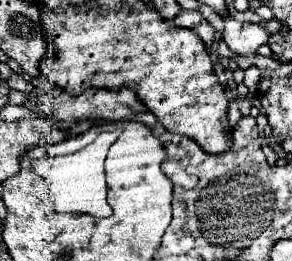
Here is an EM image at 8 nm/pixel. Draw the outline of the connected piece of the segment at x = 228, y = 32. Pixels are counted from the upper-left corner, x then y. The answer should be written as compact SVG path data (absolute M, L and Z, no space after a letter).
M233 18L223 20L225 32L223 42L235 52L235 54L255 54L255 50L269 42L269 32L253 22L237 22Z

